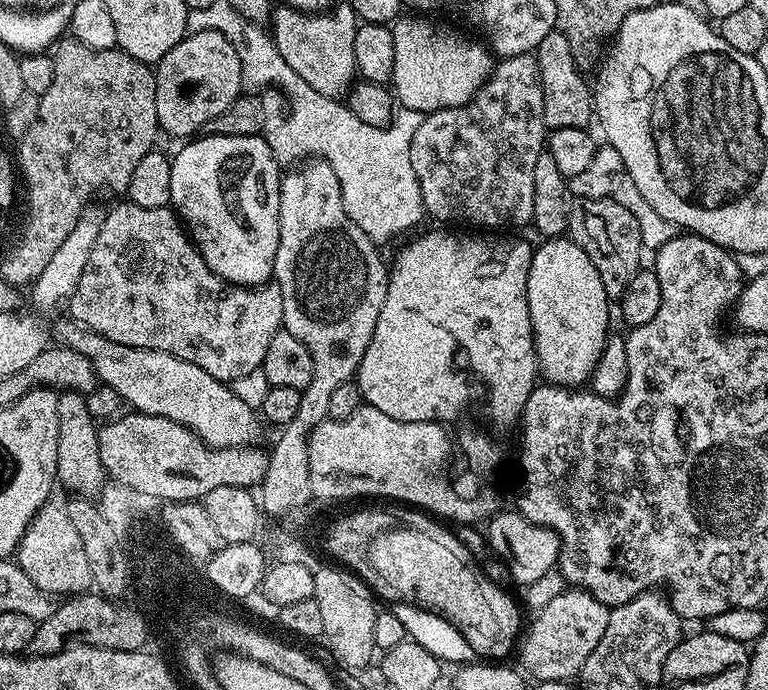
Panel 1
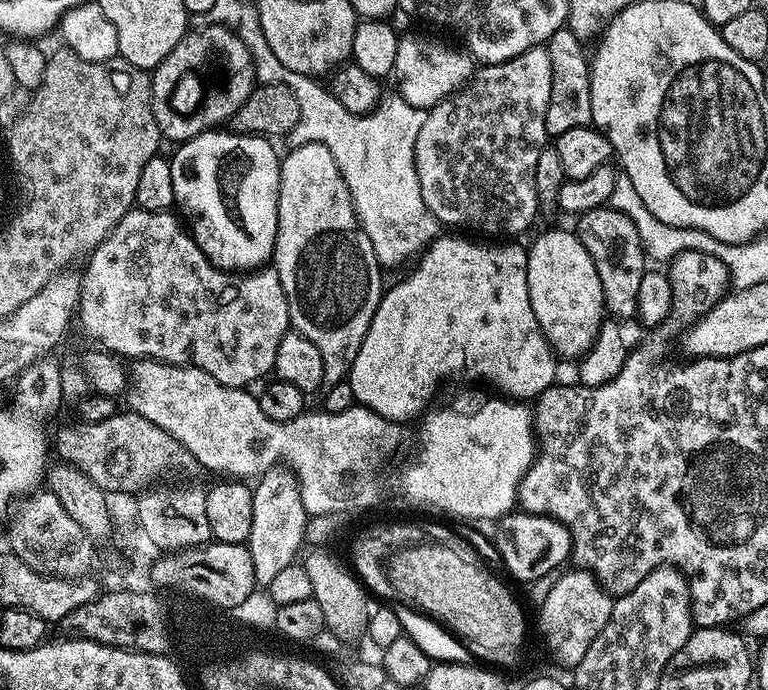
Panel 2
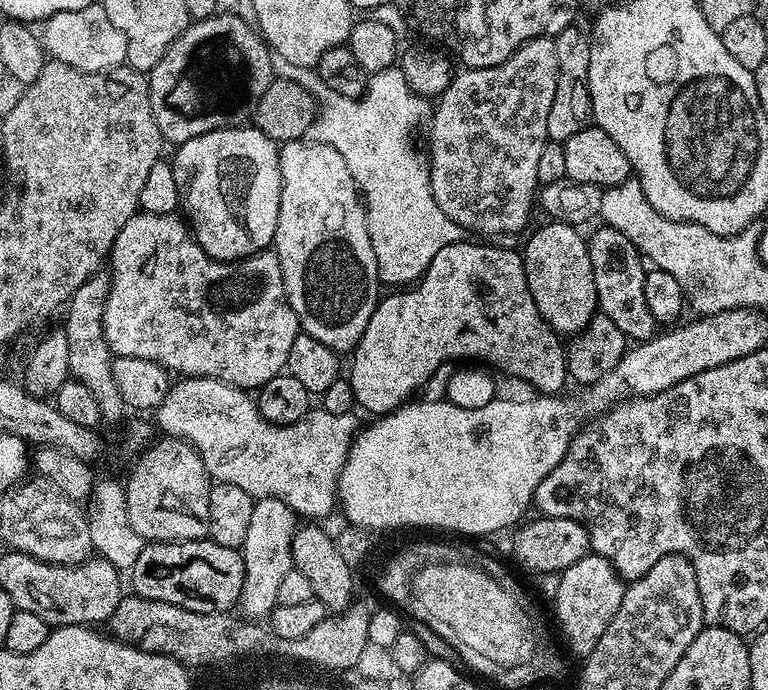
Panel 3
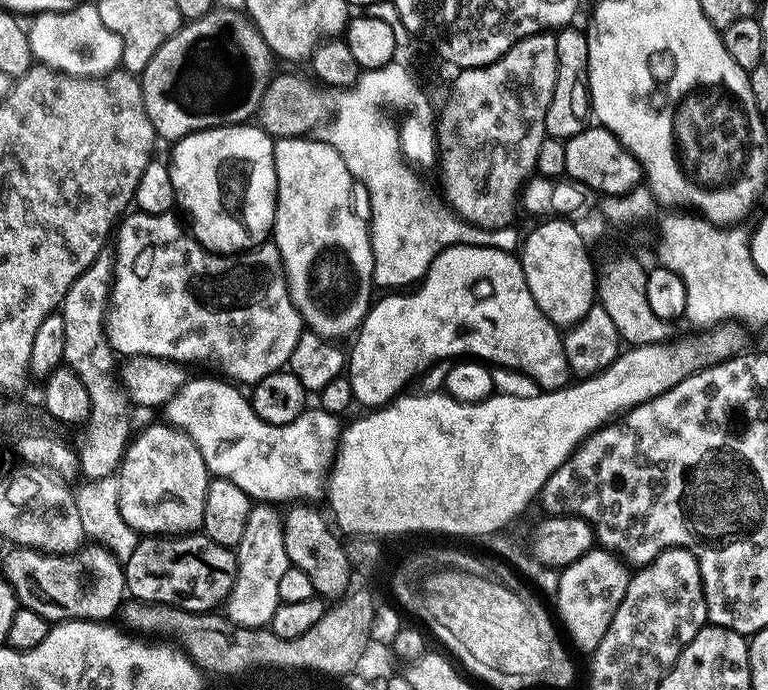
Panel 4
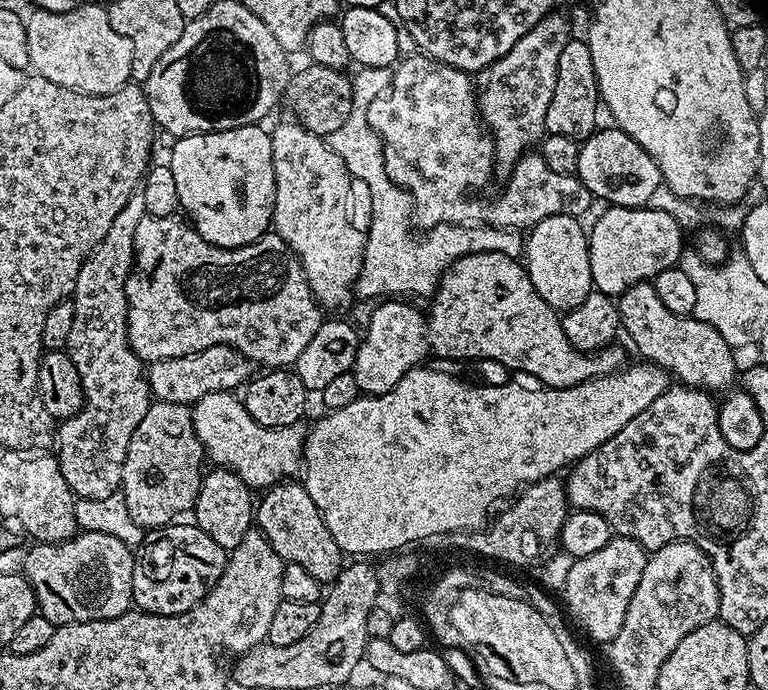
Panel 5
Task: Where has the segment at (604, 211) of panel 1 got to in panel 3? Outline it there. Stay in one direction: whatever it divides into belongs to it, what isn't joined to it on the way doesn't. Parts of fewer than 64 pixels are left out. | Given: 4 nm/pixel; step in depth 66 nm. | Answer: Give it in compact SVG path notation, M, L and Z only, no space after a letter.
M600 226L593 236L587 237L587 241L594 270L594 290L599 315L611 318L629 341L643 342L652 339L657 335L658 325L654 314L650 314L650 306L646 306L646 264L634 242L630 242L626 234L607 226Z

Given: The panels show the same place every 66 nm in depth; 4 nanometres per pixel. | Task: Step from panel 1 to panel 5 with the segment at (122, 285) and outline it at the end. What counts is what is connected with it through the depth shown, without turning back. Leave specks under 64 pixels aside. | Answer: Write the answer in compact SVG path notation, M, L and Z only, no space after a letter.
M146 214L142 218L142 222L138 222L138 230L134 232L134 254L136 257L132 259L132 273L128 275L126 282L126 298L128 299L128 341L137 356L141 361L151 362L162 358L178 358L182 354L194 354L198 350L206 350L210 346L229 344L231 348L241 352L247 360L251 360L253 365L263 366L268 370L284 370L295 365L298 354L302 354L302 350L306 350L310 338L314 338L314 334L318 334L322 323L322 309L317 304L314 294L306 282L306 274L302 270L300 260L292 254L288 244L280 236L265 234L241 248L219 248L209 240L201 238L191 223L181 220L176 216L149 216Z

